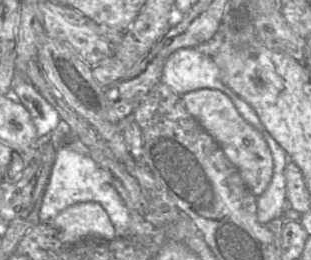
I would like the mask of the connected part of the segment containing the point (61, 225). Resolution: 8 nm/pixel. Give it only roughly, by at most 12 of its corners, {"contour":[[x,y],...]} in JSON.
{"contour":[[80,202],[52,223],[64,243],[113,240],[115,228],[97,202]]}

